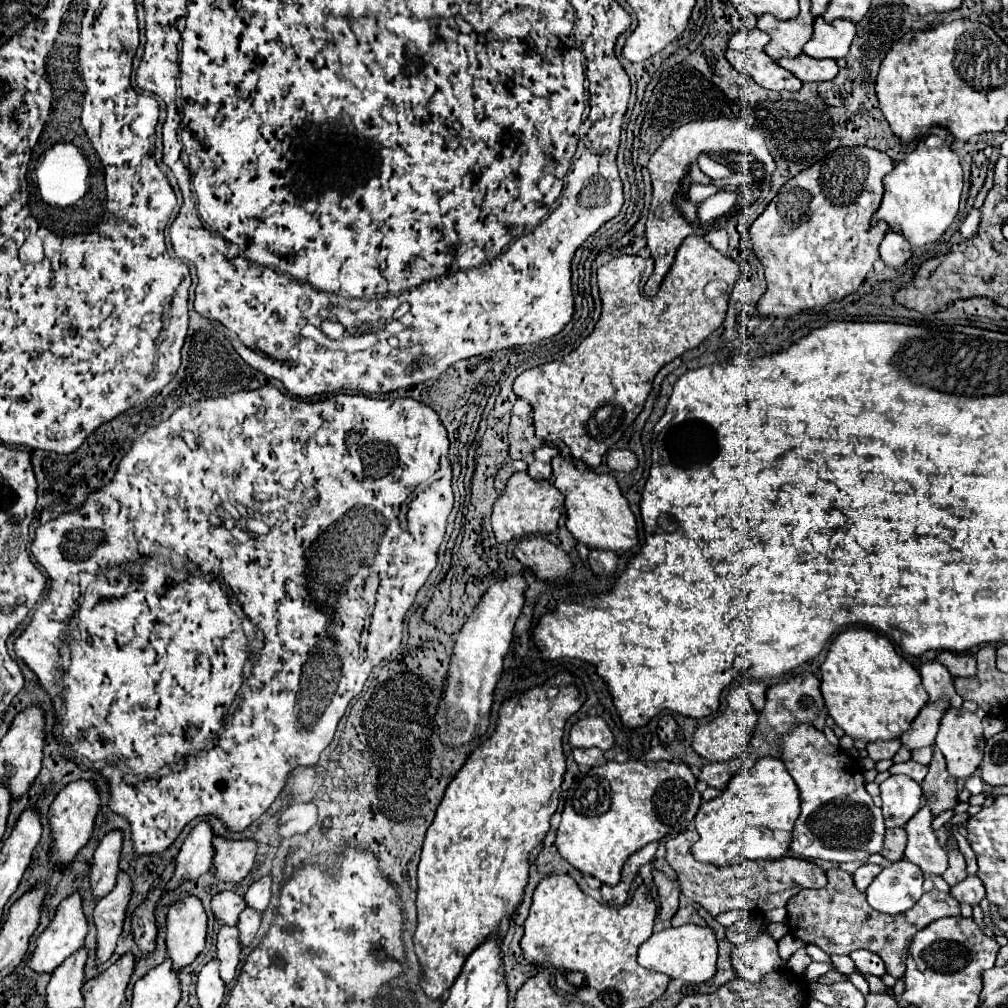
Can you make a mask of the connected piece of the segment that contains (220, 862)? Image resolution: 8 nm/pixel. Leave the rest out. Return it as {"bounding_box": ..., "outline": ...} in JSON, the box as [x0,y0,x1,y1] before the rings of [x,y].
{"bounding_box":[213,840,257,882],"outline":[[[213,840],[213,874],[221,882],[241,882],[253,868],[257,844],[253,840]]]}

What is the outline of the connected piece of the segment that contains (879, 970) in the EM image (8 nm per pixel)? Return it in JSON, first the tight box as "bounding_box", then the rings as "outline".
{"bounding_box":[849,950,885,976],"outline":[[[857,950],[857,952],[849,954],[849,958],[855,962],[855,966],[859,968],[859,972],[873,974],[873,976],[883,976],[885,974],[883,960],[877,954],[869,952],[869,950]]]}

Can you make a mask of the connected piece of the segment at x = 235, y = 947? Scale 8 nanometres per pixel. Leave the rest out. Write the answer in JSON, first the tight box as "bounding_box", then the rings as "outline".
{"bounding_box":[215,926,239,984],"outline":[[[221,926],[217,932],[217,952],[215,958],[219,960],[219,972],[221,980],[229,984],[235,978],[235,970],[239,964],[239,932],[235,926]]]}

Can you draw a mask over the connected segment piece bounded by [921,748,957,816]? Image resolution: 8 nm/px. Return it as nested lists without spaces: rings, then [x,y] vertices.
[[[939,748],[933,750],[933,760],[929,764],[925,780],[921,782],[921,790],[923,796],[935,796],[933,804],[929,804],[929,808],[933,808],[933,816],[939,816],[941,812],[955,808],[957,804],[957,780],[949,776],[945,768],[945,758]]]

